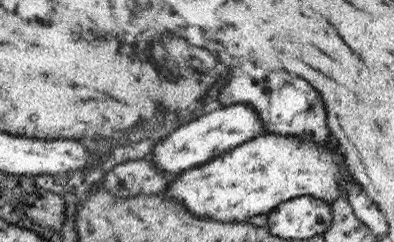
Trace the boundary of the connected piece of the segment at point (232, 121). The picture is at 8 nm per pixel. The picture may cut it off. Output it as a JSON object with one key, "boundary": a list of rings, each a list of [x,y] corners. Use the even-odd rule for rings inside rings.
{"boundary":[[[233,104],[215,109],[183,127],[177,127],[165,139],[161,139],[147,159],[155,171],[177,176],[186,170],[200,167],[215,156],[226,153],[241,143],[263,133],[258,113],[247,104]]]}

